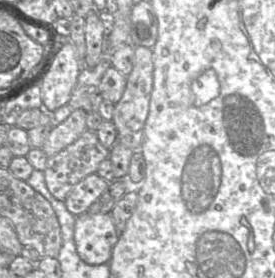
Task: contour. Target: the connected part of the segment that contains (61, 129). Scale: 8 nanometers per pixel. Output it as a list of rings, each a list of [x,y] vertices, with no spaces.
[[[75,109],[65,121],[53,126],[42,147],[48,158],[74,143],[87,130],[87,114],[82,109]]]

